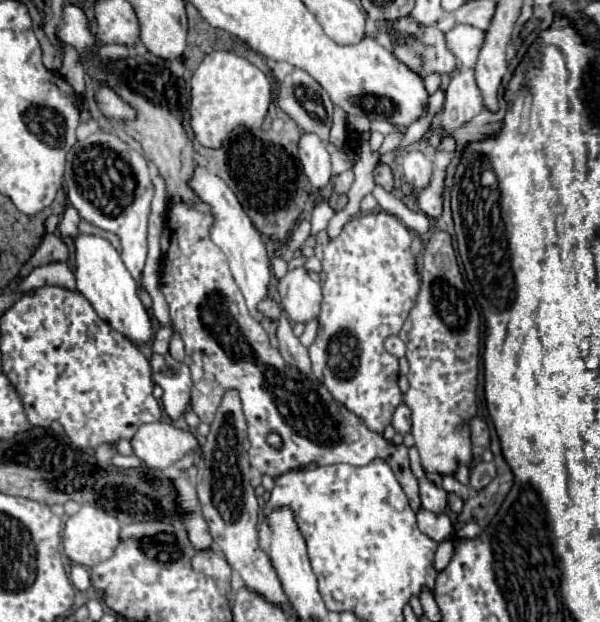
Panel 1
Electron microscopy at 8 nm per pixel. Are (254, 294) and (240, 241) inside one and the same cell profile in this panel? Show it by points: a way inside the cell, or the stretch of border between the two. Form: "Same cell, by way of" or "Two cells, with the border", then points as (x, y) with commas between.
Same cell, by way of (246, 259)

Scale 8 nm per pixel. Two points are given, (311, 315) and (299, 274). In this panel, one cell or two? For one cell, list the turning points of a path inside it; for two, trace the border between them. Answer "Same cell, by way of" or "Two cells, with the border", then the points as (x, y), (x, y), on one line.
Same cell, by way of (297, 295)

